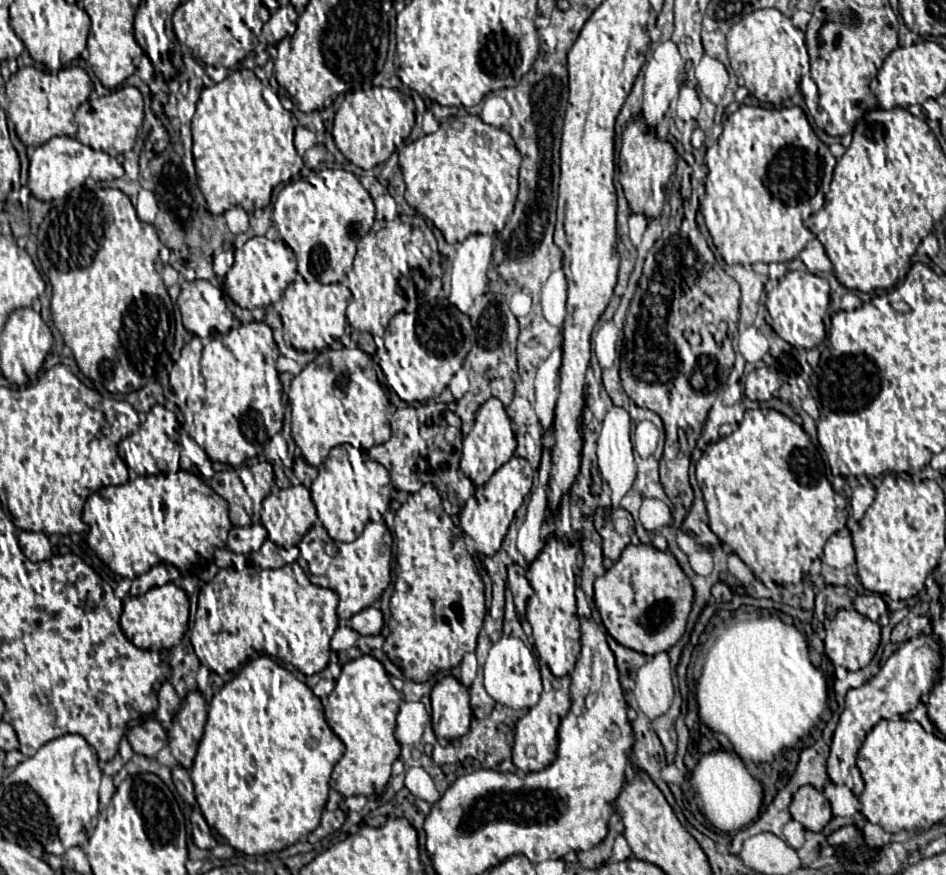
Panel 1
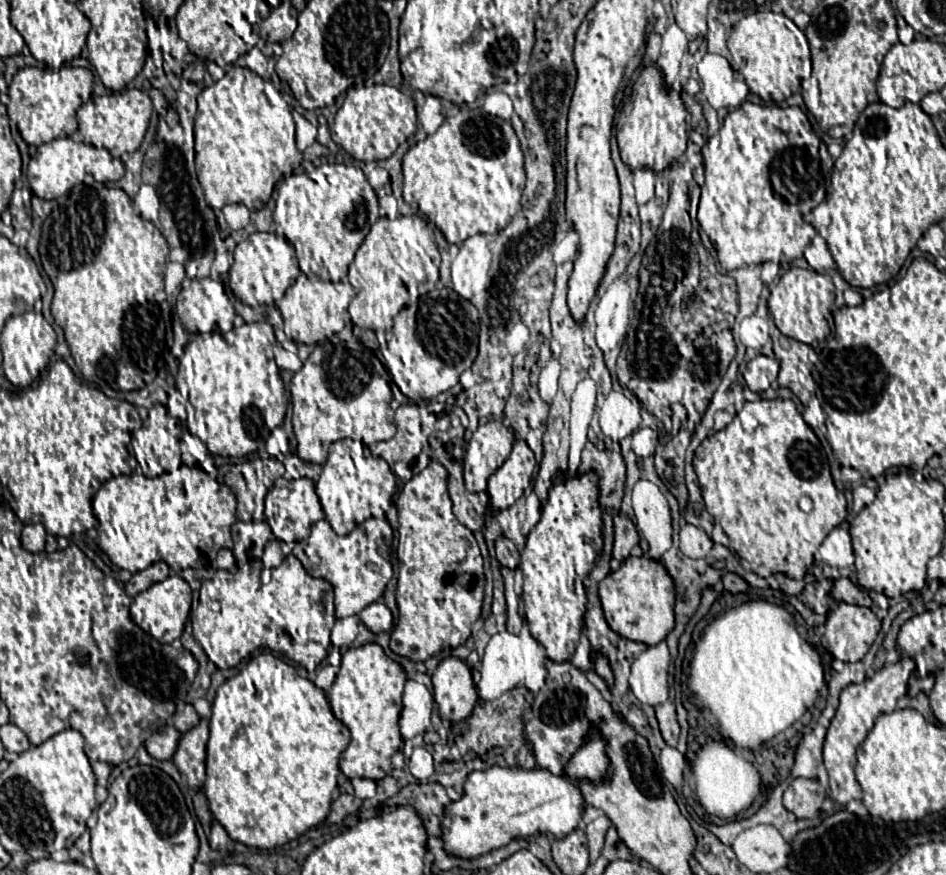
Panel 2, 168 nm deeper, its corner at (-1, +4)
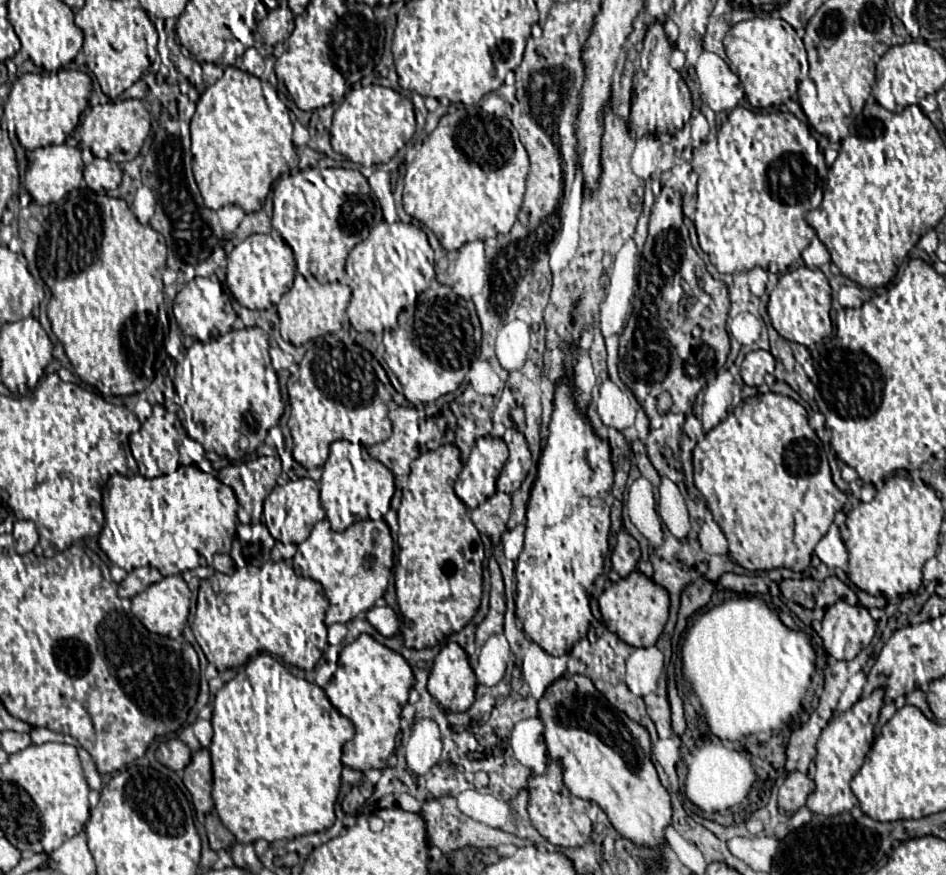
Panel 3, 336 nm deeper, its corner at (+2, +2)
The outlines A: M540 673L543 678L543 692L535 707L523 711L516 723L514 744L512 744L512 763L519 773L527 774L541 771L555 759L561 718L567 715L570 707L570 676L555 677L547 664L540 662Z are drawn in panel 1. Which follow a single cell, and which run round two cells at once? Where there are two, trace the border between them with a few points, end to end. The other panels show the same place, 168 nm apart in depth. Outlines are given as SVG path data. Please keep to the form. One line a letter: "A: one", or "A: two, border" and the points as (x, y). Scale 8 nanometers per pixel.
A: one

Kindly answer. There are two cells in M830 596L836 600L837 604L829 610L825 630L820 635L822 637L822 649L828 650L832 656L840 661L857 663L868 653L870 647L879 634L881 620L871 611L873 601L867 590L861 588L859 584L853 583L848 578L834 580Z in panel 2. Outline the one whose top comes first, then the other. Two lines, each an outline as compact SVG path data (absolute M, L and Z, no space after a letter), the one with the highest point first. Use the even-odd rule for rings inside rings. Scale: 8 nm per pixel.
M839 578L834 580L832 585L832 591L830 596L836 600L836 602L842 601L843 603L849 603L851 605L861 605L868 608L873 607L873 601L867 590L861 588L859 584L853 583L848 578Z
M837 602L827 614L825 630L820 635L824 643L821 647L840 661L857 663L868 653L879 634L880 626L881 620L871 611L871 608Z

